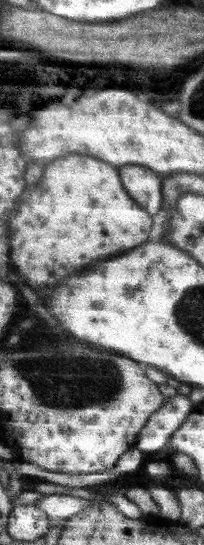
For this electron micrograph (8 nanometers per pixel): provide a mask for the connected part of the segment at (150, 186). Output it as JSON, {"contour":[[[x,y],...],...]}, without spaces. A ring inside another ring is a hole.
{"contour":[[[128,165],[121,168],[121,177],[132,194],[145,210],[153,216],[164,208],[164,180],[165,176],[150,170],[148,167]]]}

